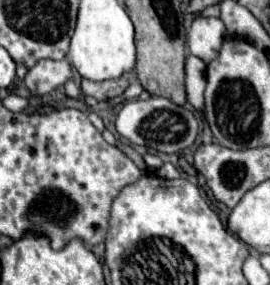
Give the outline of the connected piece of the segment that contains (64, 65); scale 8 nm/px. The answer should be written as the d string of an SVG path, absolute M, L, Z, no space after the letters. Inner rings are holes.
M41 60L33 70L25 76L25 86L35 94L49 94L57 86L63 86L71 80L71 64L69 60Z

